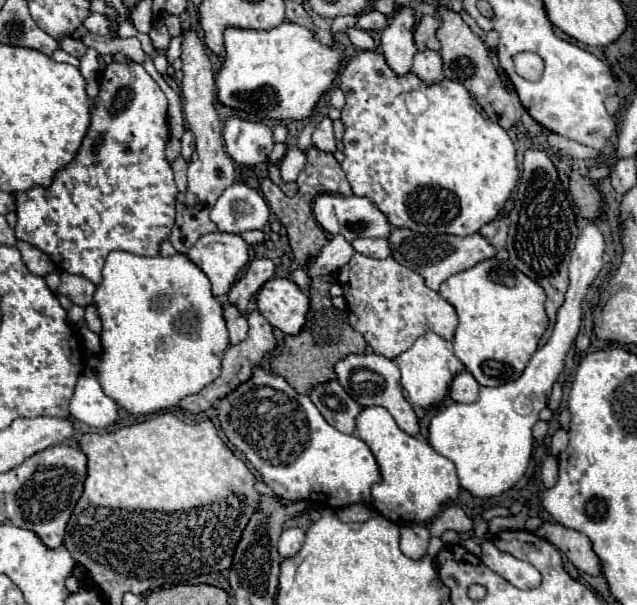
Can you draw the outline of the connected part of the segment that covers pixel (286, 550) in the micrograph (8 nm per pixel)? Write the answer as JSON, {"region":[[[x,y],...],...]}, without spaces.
{"region":[[[298,527],[286,529],[286,531],[282,531],[280,541],[278,541],[278,553],[282,559],[294,557],[294,553],[298,553],[298,549],[302,549],[302,545],[304,545],[304,531]]]}

